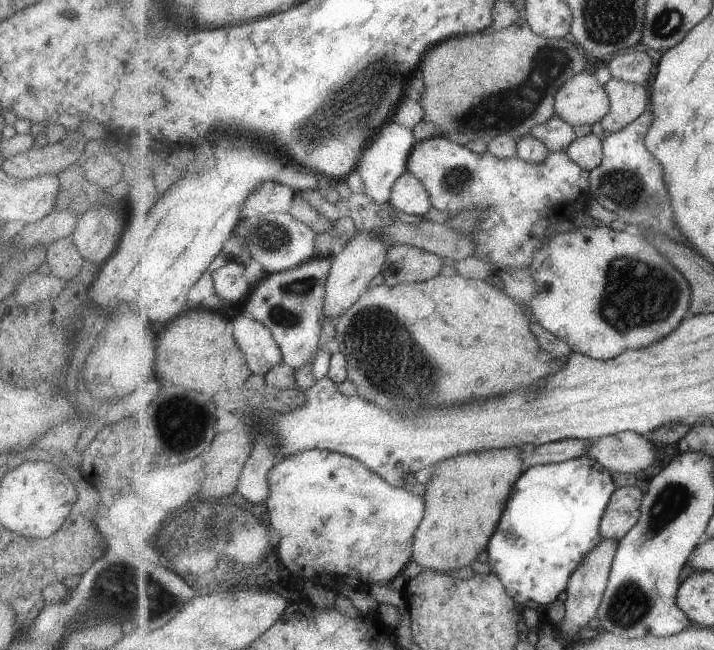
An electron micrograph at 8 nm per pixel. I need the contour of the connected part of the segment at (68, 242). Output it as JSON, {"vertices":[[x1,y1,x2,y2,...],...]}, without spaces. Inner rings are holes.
{"vertices":[[64,236,45,248,47,252,45,263,51,275,67,281,77,276,84,258,75,248,71,236]]}

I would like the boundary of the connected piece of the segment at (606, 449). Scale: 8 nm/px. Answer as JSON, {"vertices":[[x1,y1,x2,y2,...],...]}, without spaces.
{"vertices":[[623,431,595,439,585,457,601,462,614,475,635,474,655,462,657,448,647,436]]}

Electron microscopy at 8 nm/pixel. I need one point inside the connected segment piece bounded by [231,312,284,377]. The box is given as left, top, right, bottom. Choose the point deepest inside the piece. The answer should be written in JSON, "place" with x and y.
{"place":[263,352]}

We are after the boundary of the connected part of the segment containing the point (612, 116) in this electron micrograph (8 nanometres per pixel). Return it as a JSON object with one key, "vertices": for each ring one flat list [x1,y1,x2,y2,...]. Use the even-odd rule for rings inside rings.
{"vertices":[[611,78,605,85,611,101,610,113,601,122,611,133,623,130,635,122,649,106,649,92,642,84]]}

